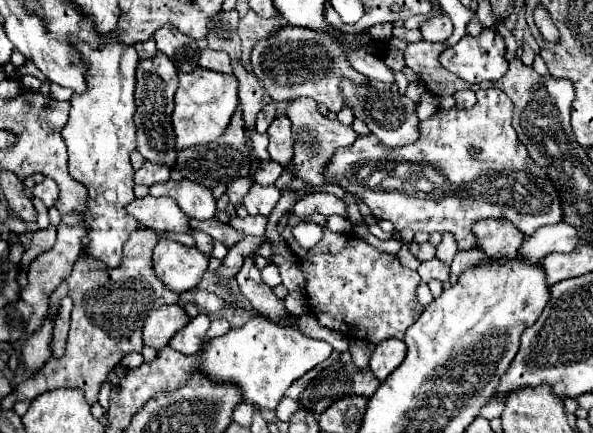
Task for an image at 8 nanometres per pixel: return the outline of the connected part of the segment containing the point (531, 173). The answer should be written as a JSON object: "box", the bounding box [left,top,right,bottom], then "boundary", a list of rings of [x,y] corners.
{"box":[323,88,563,250],"boundary":[[[481,88],[479,90],[479,100],[477,100],[477,104],[473,108],[469,108],[469,110],[457,110],[457,108],[453,108],[453,110],[437,110],[431,118],[427,118],[425,122],[421,122],[421,138],[417,142],[413,142],[413,144],[399,146],[399,148],[389,148],[389,146],[381,144],[375,134],[361,134],[361,136],[357,136],[357,140],[353,142],[353,146],[349,146],[349,148],[337,148],[335,150],[333,158],[329,158],[329,162],[325,166],[323,176],[325,176],[325,180],[329,184],[337,184],[345,192],[349,192],[351,196],[355,196],[357,200],[365,202],[377,218],[391,220],[393,226],[395,226],[395,230],[401,232],[401,230],[409,228],[413,232],[427,232],[427,234],[431,234],[431,232],[441,232],[441,234],[443,232],[449,232],[449,234],[455,236],[455,242],[457,242],[459,250],[473,250],[473,248],[477,248],[477,238],[473,234],[473,226],[475,226],[475,222],[485,220],[485,218],[507,218],[507,220],[513,220],[513,224],[525,236],[531,236],[539,226],[561,222],[561,214],[563,212],[561,212],[559,196],[557,196],[553,184],[549,182],[549,178],[545,176],[545,172],[529,158],[525,146],[517,140],[517,134],[515,134],[515,130],[511,126],[511,118],[513,118],[513,104],[511,104],[511,100],[501,90],[497,90],[497,88],[487,88],[487,90]]]}

